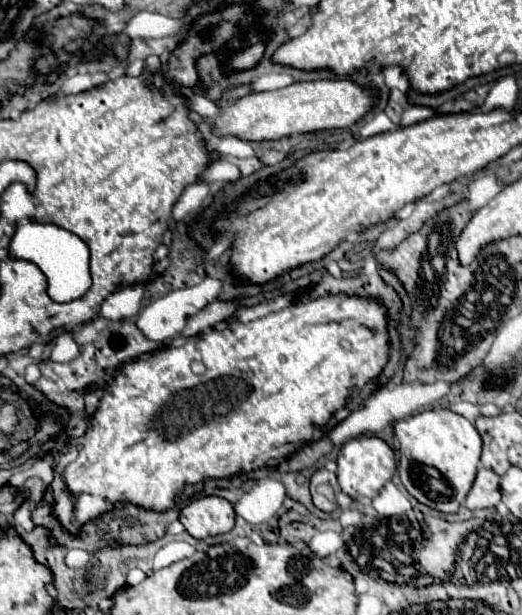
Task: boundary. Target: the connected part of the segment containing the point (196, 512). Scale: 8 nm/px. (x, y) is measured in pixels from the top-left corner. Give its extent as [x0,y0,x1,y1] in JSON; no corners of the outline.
[180,496,236,538]

